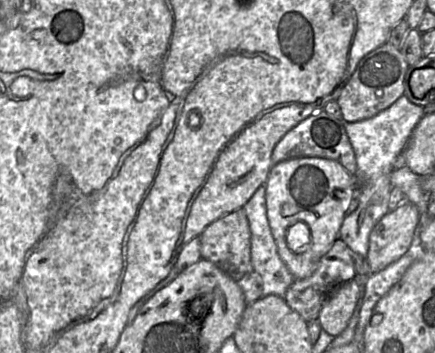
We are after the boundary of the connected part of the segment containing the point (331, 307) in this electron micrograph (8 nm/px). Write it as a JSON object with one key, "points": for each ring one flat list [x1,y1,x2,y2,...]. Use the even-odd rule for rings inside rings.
{"points":[[355,279,339,285,324,301,318,321,332,337,338,336,347,326,358,302,360,287]]}

